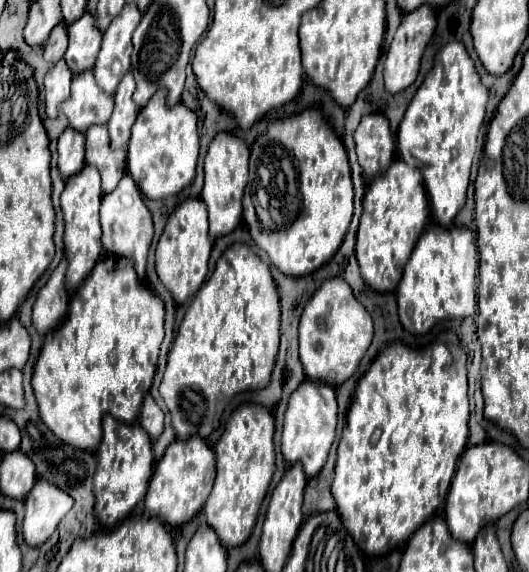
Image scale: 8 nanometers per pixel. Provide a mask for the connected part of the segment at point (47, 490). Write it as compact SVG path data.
M37 479L29 495L25 497L25 521L23 521L23 537L31 547L39 547L45 543L59 521L73 507L71 495L53 487L47 479Z

